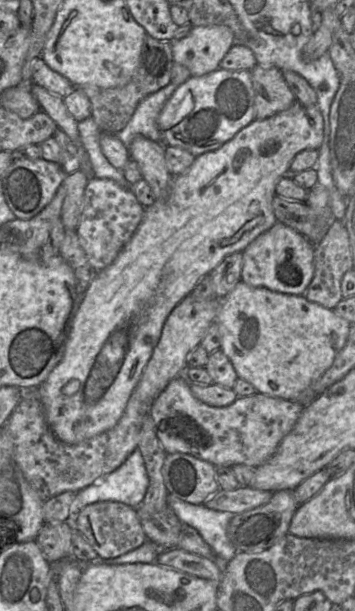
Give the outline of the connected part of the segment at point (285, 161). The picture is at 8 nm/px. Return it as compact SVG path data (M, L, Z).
M296 102L289 109L269 118L263 120L255 119L249 125L238 131L231 140L224 143L218 149L205 152L195 157L193 164L186 172L173 178L169 195L164 199L155 200L153 204L145 207L141 223L116 259L103 270L94 273L94 278L85 291L82 302L71 322L63 356L44 382L37 387L46 422L58 440L66 444L77 444L111 429L117 424L124 413L133 390L142 376L145 366L152 356L153 350L160 339L163 325L169 314L192 292L196 284L203 277L209 275L226 256L235 252L243 252L253 240L260 234L269 230L277 222L272 208L272 201L276 195L276 185L278 181L283 176L290 174L290 164L296 154L305 149L318 150L323 139L324 120L318 105L304 106Z

